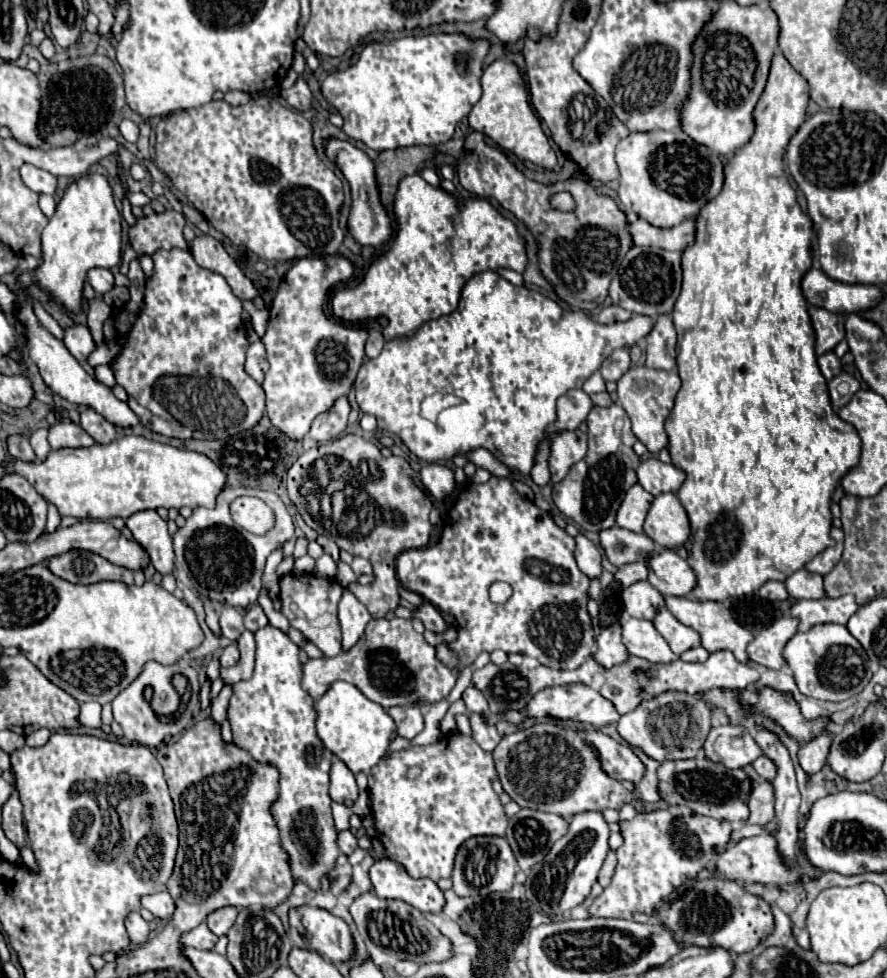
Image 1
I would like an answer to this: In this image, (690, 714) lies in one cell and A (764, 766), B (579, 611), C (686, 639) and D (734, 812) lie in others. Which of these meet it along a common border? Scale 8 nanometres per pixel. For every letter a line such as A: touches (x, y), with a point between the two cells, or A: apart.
A: apart
B: apart
C: apart
D: touches (680, 759)

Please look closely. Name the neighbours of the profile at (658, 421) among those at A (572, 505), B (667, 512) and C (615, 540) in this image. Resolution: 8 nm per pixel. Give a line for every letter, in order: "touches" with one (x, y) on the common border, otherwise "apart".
A: touches (627, 417)
B: apart
C: apart

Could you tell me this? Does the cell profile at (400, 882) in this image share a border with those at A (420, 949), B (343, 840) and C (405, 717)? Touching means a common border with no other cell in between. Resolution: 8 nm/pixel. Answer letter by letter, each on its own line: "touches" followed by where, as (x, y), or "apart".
A: touches (398, 899)
B: apart
C: apart

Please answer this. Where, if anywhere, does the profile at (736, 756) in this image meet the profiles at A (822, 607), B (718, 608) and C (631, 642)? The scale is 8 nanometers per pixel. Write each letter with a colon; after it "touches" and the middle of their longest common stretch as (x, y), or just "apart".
A: apart
B: apart
C: apart

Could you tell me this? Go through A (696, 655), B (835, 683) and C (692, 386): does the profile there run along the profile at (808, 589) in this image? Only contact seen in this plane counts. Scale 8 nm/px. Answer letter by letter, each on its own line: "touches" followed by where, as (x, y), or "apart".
A: apart
B: apart
C: touches (793, 572)

